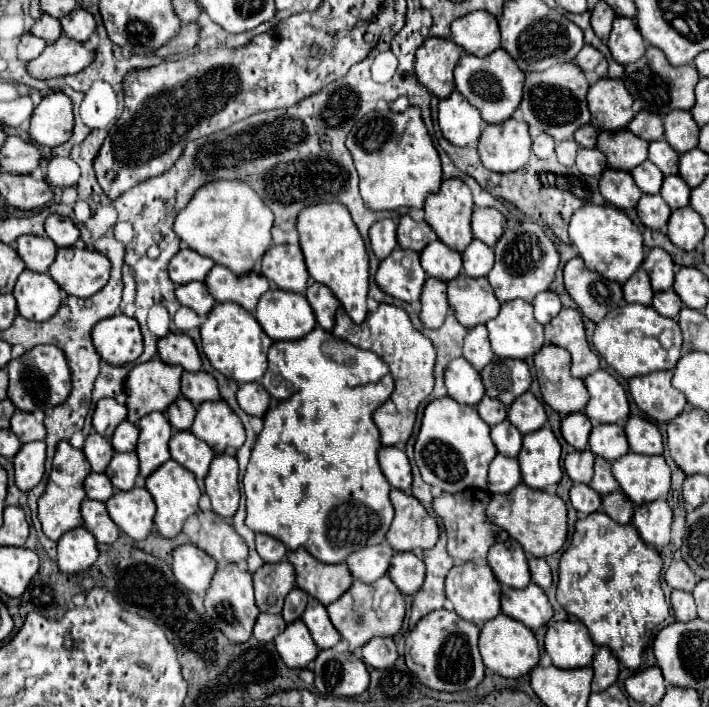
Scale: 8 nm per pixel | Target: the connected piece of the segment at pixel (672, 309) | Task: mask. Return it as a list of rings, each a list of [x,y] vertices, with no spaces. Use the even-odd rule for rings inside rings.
[[[674,290],[656,292],[654,294],[654,300],[652,300],[652,308],[656,308],[656,312],[660,312],[662,316],[676,318],[678,312],[682,310],[682,300],[676,296]]]

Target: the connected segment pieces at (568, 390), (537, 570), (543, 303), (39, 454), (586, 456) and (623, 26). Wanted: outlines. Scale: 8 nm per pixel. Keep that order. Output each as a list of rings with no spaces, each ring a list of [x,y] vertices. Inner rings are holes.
[[[546,344],[534,356],[536,380],[542,400],[558,414],[582,412],[588,402],[588,390],[582,380],[570,376],[570,356],[564,348]]]
[[[530,558],[528,566],[530,566],[532,582],[540,584],[540,588],[548,590],[552,584],[552,572],[550,572],[550,566],[546,564],[546,560],[544,558]]]
[[[544,290],[540,292],[534,302],[534,318],[540,322],[540,324],[548,324],[560,310],[562,310],[562,304],[558,300],[558,294],[554,290]]]
[[[44,442],[22,444],[20,452],[14,456],[14,478],[16,486],[22,492],[28,492],[40,482],[44,474],[44,458],[46,458]]]
[[[574,450],[564,458],[564,470],[572,482],[588,484],[592,480],[592,462],[594,462],[594,454],[590,450],[584,452]]]
[[[616,18],[606,44],[612,52],[612,58],[622,66],[636,62],[646,52],[646,44],[632,18]]]

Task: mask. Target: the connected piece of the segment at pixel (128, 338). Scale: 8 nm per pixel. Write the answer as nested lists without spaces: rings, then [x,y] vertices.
[[[116,314],[100,320],[92,328],[94,348],[112,366],[134,362],[142,354],[142,332],[134,318]]]

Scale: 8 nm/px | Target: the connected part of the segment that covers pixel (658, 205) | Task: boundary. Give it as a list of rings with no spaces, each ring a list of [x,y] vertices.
[[[642,194],[638,206],[636,206],[638,218],[640,222],[650,228],[650,230],[664,230],[672,210],[670,206],[662,200],[662,196],[650,196],[650,194]]]

